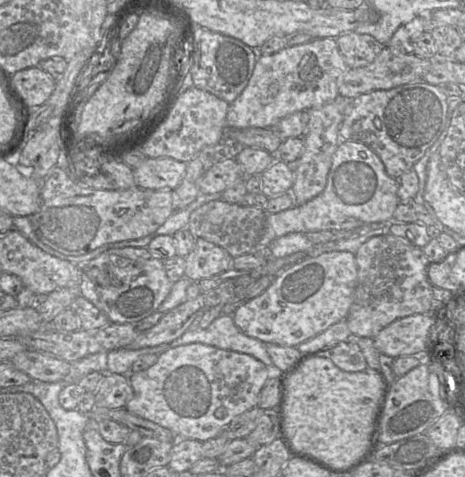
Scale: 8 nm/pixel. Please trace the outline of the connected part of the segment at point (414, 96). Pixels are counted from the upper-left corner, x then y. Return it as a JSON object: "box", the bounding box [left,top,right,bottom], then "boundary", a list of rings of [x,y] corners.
{"box":[339,82,448,178],"boundary":[[[427,82],[361,94],[347,106],[339,128],[340,140],[368,146],[379,156],[386,173],[396,178],[413,169],[414,164],[435,143],[443,130],[447,108],[448,97],[438,86]]]}

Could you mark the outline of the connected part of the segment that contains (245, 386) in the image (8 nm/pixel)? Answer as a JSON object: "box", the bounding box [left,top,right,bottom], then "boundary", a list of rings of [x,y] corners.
{"box":[125,343,271,443],"boundary":[[[202,343],[180,345],[161,353],[157,362],[148,369],[131,372],[132,396],[125,408],[171,430],[177,438],[194,439],[204,443],[219,436],[234,417],[257,406],[260,391],[271,374],[270,368],[249,354]]]}

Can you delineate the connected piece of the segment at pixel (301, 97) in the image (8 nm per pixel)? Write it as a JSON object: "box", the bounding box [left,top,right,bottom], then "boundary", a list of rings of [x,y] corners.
{"box":[227,38,348,128],"boundary":[[[316,38],[286,46],[269,55],[259,55],[242,92],[229,103],[227,128],[269,128],[297,111],[318,108],[339,96],[337,80],[348,70],[333,38]]]}

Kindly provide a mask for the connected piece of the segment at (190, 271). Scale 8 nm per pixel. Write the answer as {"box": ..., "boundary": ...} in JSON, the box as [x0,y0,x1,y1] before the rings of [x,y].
{"box":[185,238,234,281],"boundary":[[[196,238],[193,250],[185,257],[185,276],[192,281],[211,278],[232,267],[234,258],[222,247]]]}

